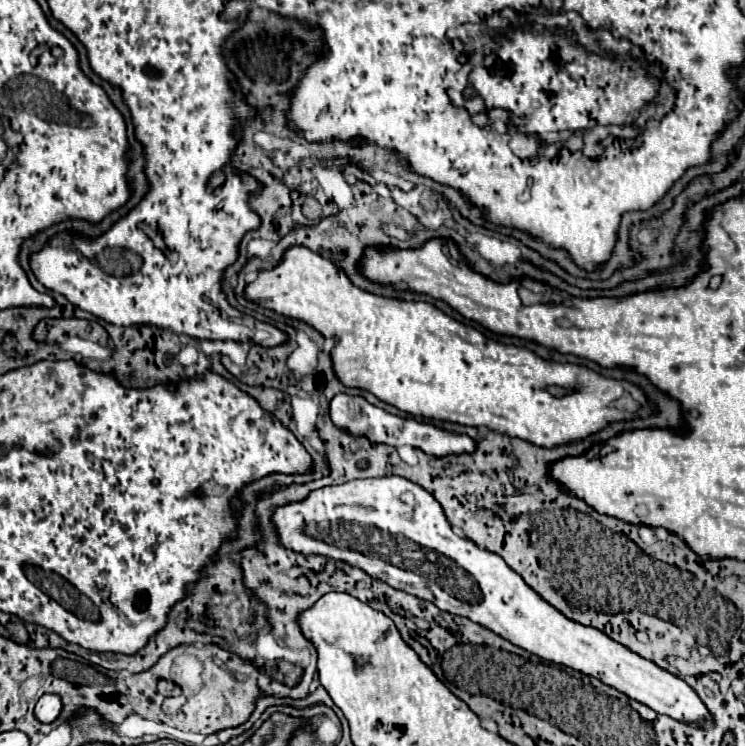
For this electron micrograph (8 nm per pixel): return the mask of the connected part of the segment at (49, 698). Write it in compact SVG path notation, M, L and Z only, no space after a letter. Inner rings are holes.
M44 694L36 704L36 718L44 724L52 724L62 712L62 698L58 694Z

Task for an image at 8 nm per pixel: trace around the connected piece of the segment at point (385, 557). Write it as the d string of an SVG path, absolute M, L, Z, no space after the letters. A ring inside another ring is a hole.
M384 476L384 478L368 478L368 480L350 480L340 486L328 486L312 492L304 502L288 504L276 508L274 522L278 526L282 546L302 552L302 554L322 554L328 558L344 560L350 566L362 568L372 578L378 578L398 590L404 590L412 596L428 600L436 604L440 610L464 616L474 620L476 624L496 632L498 636L510 640L512 644L562 666L568 666L586 676L598 678L604 684L616 688L632 700L638 700L652 708L658 714L666 714L678 722L690 724L694 728L712 728L714 720L706 704L698 698L698 694L678 676L666 672L656 666L652 660L646 660L626 646L618 644L604 632L568 620L562 612L550 606L544 598L540 598L520 574L516 574L504 558L498 554L478 548L472 540L454 534L452 524L448 522L440 502L426 492L422 486L400 478L400 476Z

